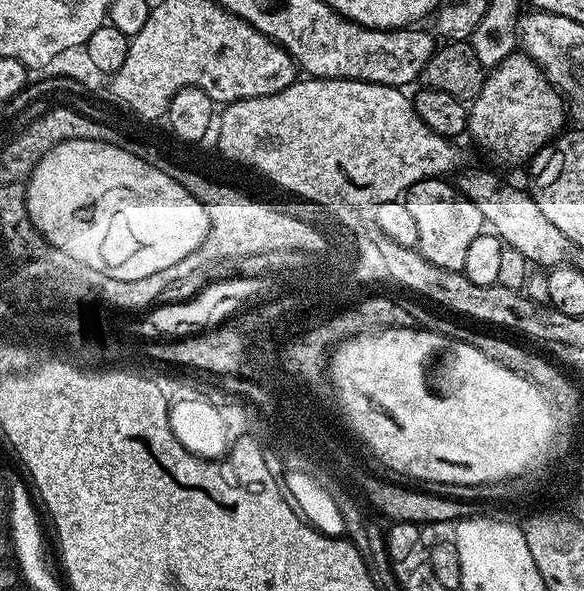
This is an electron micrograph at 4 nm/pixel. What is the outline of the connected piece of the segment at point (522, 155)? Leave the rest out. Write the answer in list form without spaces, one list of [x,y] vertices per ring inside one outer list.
[[[521,50],[513,51],[489,69],[480,94],[469,105],[469,109],[468,136],[492,159],[502,164],[533,161],[538,151],[545,148],[568,124],[566,101],[550,85],[541,66]]]

